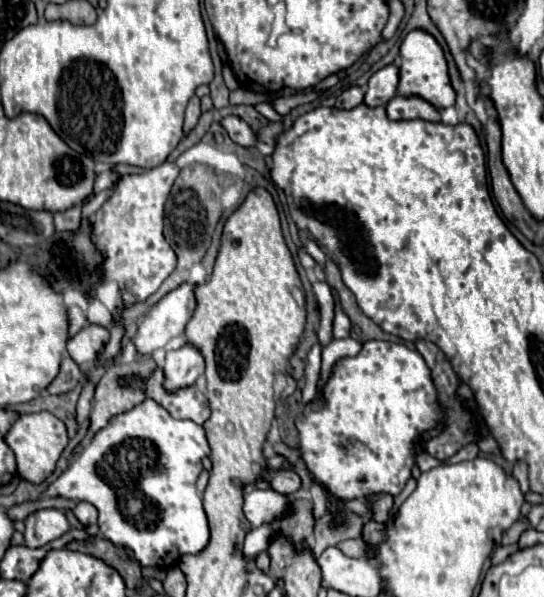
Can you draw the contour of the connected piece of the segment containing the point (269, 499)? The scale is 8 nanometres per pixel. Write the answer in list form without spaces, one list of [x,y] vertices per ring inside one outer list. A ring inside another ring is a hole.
[[[252,490],[244,496],[244,516],[250,522],[250,526],[268,524],[278,516],[284,516],[290,508],[290,498],[268,490]]]

